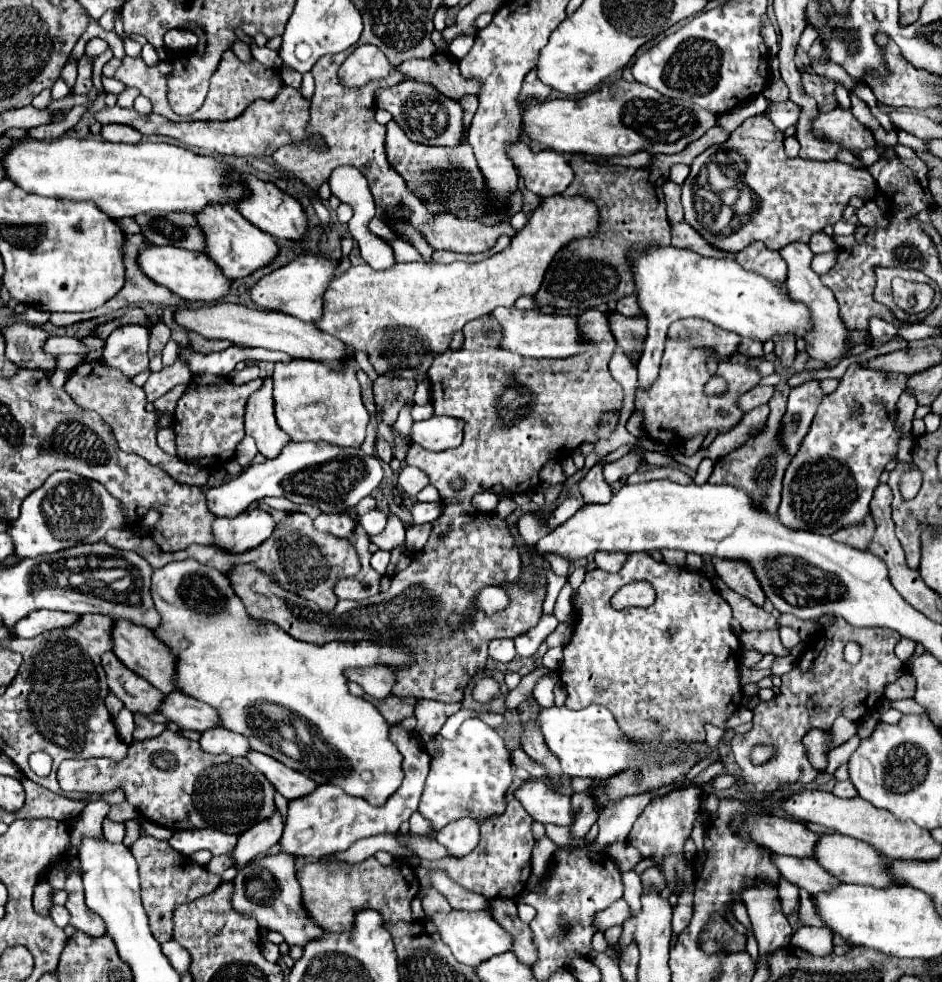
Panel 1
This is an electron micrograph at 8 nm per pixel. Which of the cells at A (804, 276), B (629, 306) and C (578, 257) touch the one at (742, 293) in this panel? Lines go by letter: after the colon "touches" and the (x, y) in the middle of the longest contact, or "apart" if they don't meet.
A: touches (807, 307)
B: touches (639, 305)
C: touches (630, 261)

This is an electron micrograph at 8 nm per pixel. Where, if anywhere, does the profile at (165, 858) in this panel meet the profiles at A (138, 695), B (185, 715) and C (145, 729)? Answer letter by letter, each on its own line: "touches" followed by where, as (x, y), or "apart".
A: apart
B: apart
C: apart

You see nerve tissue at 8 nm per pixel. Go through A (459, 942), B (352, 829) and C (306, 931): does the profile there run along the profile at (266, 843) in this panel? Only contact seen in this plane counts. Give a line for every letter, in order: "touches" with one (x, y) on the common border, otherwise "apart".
A: apart
B: touches (282, 833)
C: touches (246, 865)

